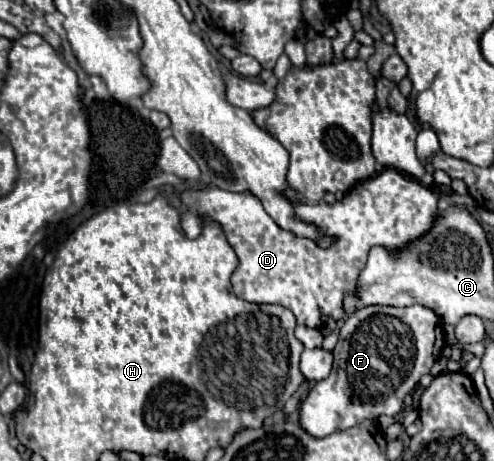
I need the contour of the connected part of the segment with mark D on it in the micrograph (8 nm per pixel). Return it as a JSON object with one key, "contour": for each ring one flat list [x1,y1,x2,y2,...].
{"contour":[[386,168,380,174,376,174,374,178,360,182,358,186,354,186,340,202,336,202,334,206,328,204,300,204,296,202,296,214,308,222,314,222,316,226,320,226,326,234,336,236,338,242,332,244,330,248,320,248,316,246,316,242,308,240,308,238,298,238,292,232,284,232,264,210,262,202,250,194,250,192,242,192,242,194,234,194,234,192,224,192,220,188,210,186,208,190,186,190,182,194,182,202,184,202,184,214,182,214,182,228,186,232,186,236,194,238,200,234,200,222,202,218,210,218,214,222,218,222,224,228,224,234,230,242,230,246,236,250,240,264,232,274,232,286,234,286,234,294,246,302,256,302,256,304,280,304,288,310,294,312,298,324,308,326,308,328,318,328,322,324,324,318,332,316,336,320,344,320,344,312,342,312,342,298,348,292,354,292,356,288,356,280,360,270,366,264,366,256,370,252,372,246,386,246,390,250,398,250,402,246,406,246,410,240,422,236,424,232,428,232,434,224,436,218,436,196,422,186,420,182,400,174,398,170]]}

